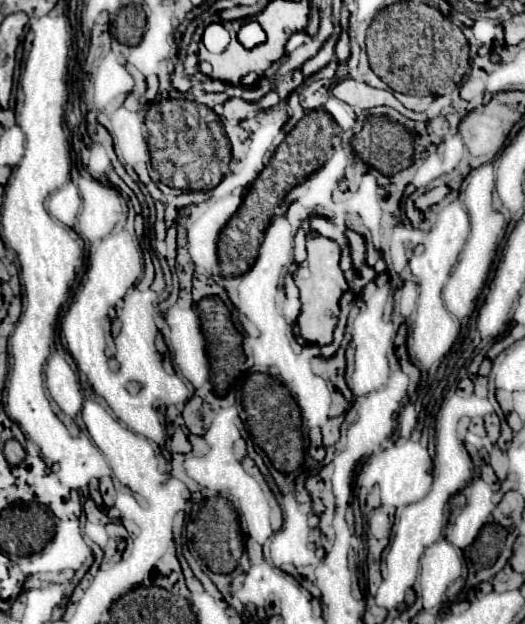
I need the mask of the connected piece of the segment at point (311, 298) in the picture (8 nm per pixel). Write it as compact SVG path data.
M317 232L307 234L307 260L303 260L293 272L293 280L301 292L301 314L297 324L301 328L301 338L305 342L327 344L333 338L333 328L339 318L339 298L347 290L345 276L339 268L341 246Z

